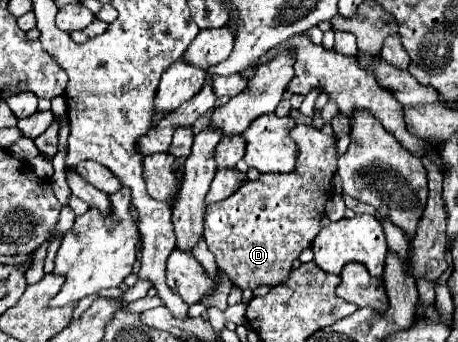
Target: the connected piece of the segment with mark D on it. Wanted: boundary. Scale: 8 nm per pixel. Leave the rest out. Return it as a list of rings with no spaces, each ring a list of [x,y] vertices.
[[[296,125],[290,137],[300,147],[296,171],[262,173],[257,180],[246,181],[228,199],[206,209],[204,237],[208,249],[216,257],[218,267],[240,289],[282,285],[292,271],[292,261],[320,233],[324,205],[332,195],[332,177],[336,173],[336,137],[324,135],[312,125]]]

